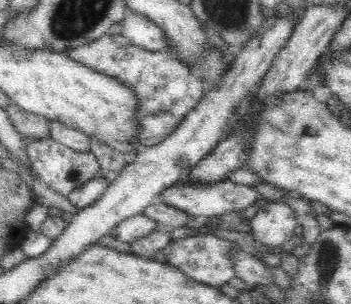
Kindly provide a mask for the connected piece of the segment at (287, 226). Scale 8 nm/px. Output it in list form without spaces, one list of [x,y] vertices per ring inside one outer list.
[[[282,200],[267,202],[250,220],[251,232],[257,242],[275,248],[293,238],[298,218]]]

